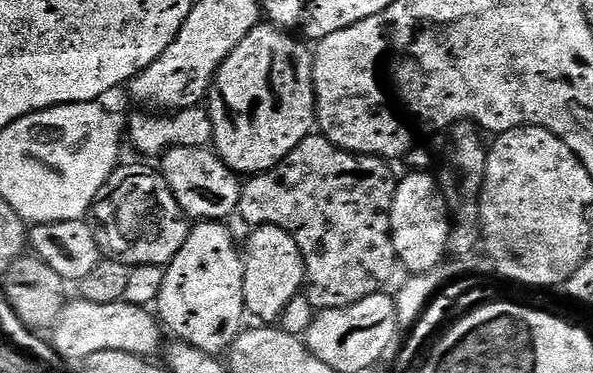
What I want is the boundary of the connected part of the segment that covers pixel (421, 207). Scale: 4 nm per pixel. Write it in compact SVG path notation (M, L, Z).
M410 171L406 178L398 181L398 186L392 199L392 211L390 212L390 234L394 244L394 255L399 266L407 270L407 274L431 273L433 269L443 264L442 260L448 257L450 248L450 214L446 211L446 200L442 198L442 191L438 182L429 172Z

